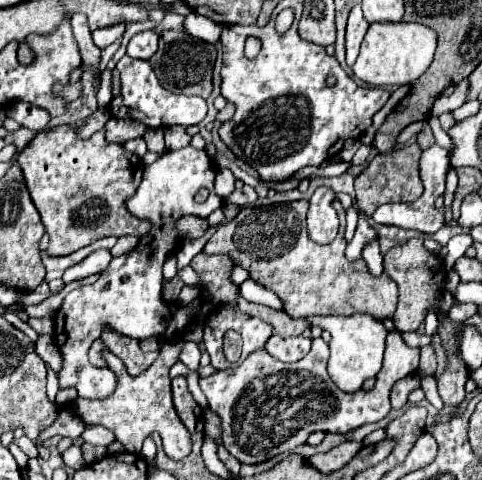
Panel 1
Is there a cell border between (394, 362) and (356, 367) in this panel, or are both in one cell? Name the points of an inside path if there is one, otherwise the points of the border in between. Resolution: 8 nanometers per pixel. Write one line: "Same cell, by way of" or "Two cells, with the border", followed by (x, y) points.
Two cells, with the border (376, 378), (377, 373), (379, 373), (382, 367), (388, 332)

